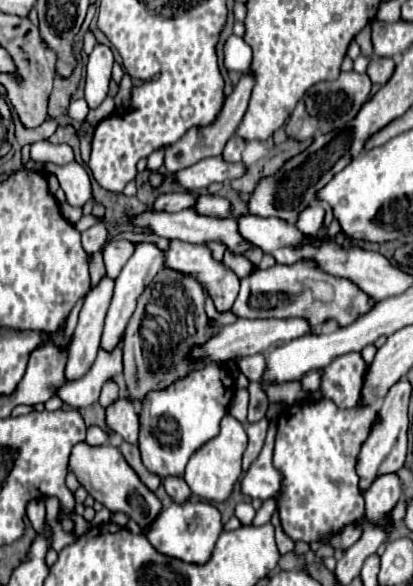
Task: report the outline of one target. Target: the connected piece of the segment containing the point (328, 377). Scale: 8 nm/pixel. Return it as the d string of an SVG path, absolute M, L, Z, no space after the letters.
M346 354L346 358L336 358L322 372L322 398L330 398L338 408L354 408L358 404L364 372L366 364L360 354Z

